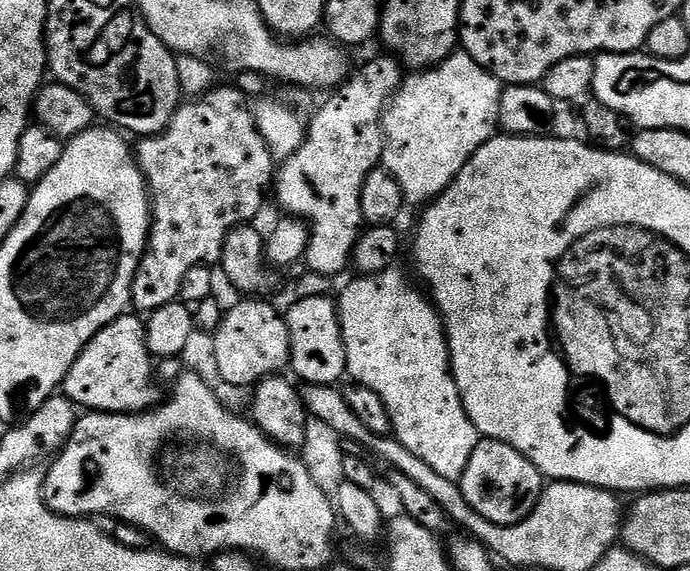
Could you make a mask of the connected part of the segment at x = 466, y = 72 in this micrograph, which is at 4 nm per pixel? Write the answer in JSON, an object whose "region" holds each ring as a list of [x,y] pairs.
{"region":[[[457,50],[432,68],[413,71],[400,81],[400,88],[384,109],[384,153],[382,166],[387,169],[403,190],[407,205],[426,206],[452,184],[454,178],[486,141],[498,132],[500,99],[505,85],[487,72],[470,54]]]}

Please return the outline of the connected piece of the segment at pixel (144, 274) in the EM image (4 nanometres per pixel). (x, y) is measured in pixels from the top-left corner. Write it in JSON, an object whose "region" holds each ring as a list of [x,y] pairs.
{"region":[[[221,86],[213,87],[211,92],[203,93],[189,99],[187,102],[181,103],[163,132],[158,132],[155,136],[145,136],[137,143],[140,145],[135,145],[134,155],[136,162],[140,165],[144,180],[148,183],[148,195],[152,202],[152,226],[148,233],[148,246],[144,250],[144,257],[140,260],[136,277],[132,283],[131,307],[137,313],[150,314],[155,308],[161,308],[173,303],[179,297],[182,278],[189,273],[190,268],[199,264],[215,265],[224,252],[224,243],[229,234],[235,228],[251,225],[255,221],[252,219],[263,210],[264,199],[270,196],[270,189],[274,184],[274,164],[272,168],[274,157],[271,150],[269,150],[268,143],[262,138],[261,132],[257,128],[255,111],[252,109],[250,100],[248,104],[247,98],[238,89],[230,86]]]}

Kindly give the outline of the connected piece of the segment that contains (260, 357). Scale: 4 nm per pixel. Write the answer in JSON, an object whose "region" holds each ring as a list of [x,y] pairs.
{"region":[[[244,298],[241,304],[236,304],[232,309],[228,308],[223,313],[220,327],[214,332],[216,346],[216,361],[218,362],[218,373],[220,373],[225,385],[233,384],[236,388],[255,386],[267,376],[275,376],[283,373],[289,367],[292,358],[292,347],[290,346],[290,334],[288,324],[283,315],[272,304],[267,304],[264,298]]]}

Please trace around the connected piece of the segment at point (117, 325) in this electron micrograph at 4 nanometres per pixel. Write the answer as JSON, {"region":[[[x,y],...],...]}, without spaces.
{"region":[[[136,314],[119,316],[107,324],[70,366],[62,385],[63,395],[77,409],[88,412],[135,414],[161,403],[162,395],[154,379],[154,357],[144,337],[145,327],[145,321]]]}

